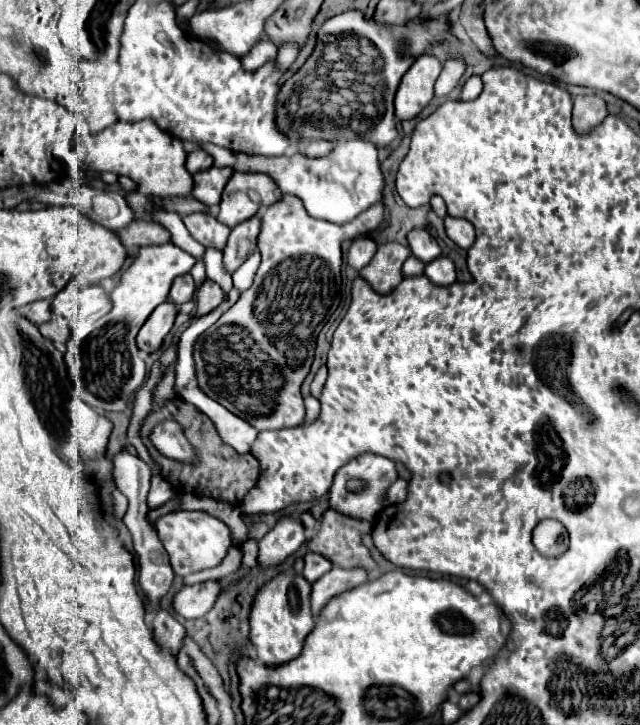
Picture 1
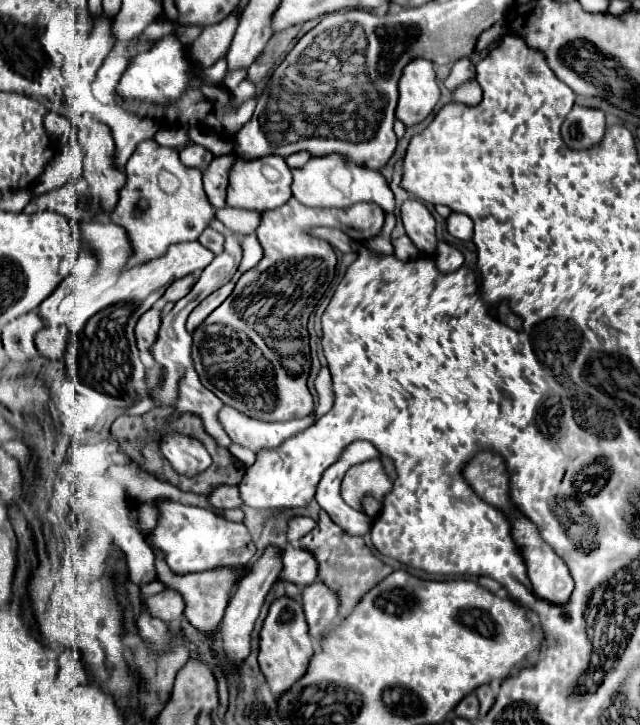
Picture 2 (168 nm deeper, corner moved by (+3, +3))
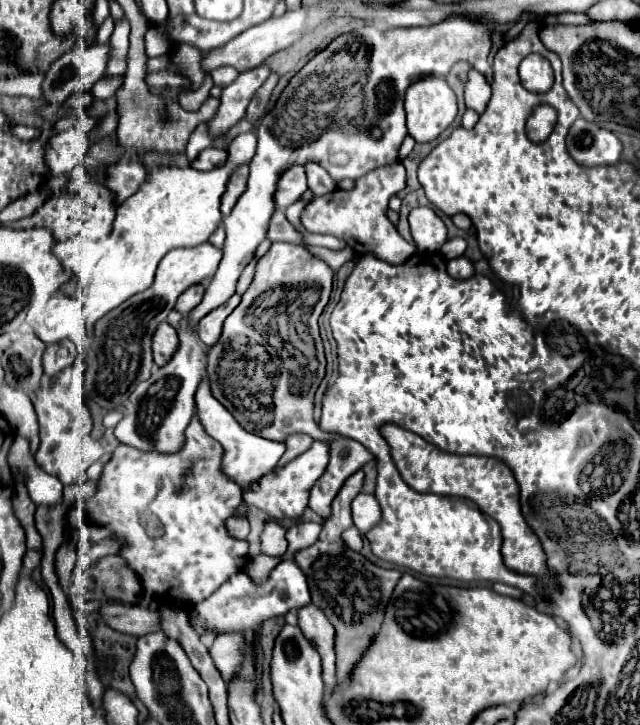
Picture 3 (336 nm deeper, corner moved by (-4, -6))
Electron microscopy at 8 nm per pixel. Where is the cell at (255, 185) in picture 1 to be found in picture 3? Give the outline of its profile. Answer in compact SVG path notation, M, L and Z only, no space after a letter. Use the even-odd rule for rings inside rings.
M294 165L288 171L284 171L284 175L280 175L278 179L278 187L274 193L274 205L276 209L286 209L292 203L296 203L304 193L306 193L306 175L304 175L304 167Z

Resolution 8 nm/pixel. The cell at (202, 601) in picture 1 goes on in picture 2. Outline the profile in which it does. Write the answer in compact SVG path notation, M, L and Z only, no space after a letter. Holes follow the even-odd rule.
M163 590L145 600L145 608L153 618L161 618L163 622L175 622L183 616L185 602L179 592Z

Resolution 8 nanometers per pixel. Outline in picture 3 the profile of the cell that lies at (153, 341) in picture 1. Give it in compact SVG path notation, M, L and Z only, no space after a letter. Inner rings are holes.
M160 323L154 337L152 337L152 355L154 355L154 363L156 365L164 365L168 363L168 357L172 357L172 353L178 347L178 337L176 337L176 329L170 327L168 323Z

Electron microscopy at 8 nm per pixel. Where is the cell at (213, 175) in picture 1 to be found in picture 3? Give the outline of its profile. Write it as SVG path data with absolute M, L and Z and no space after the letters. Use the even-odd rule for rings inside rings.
M238 165L238 167L230 173L226 191L224 191L224 195L222 195L222 205L220 205L222 215L230 215L232 207L234 207L236 201L238 201L238 197L246 191L246 179L248 179L248 165Z

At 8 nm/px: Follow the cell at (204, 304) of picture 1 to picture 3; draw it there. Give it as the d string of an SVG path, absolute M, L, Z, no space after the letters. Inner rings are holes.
M232 295L224 305L216 307L208 315L204 315L204 319L200 319L198 337L204 345L212 347L212 343L216 343L216 337L220 337L220 327L224 323L224 319L228 317L228 313L232 313L236 303L240 303L240 295Z

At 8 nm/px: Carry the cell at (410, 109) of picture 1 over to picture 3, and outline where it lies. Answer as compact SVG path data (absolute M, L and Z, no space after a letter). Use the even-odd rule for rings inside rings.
M428 75L418 79L416 83L412 83L406 91L406 115L408 115L408 133L418 141L418 143L426 143L426 141L434 141L456 117L456 95L454 91L448 87L444 77L436 77L436 75Z

